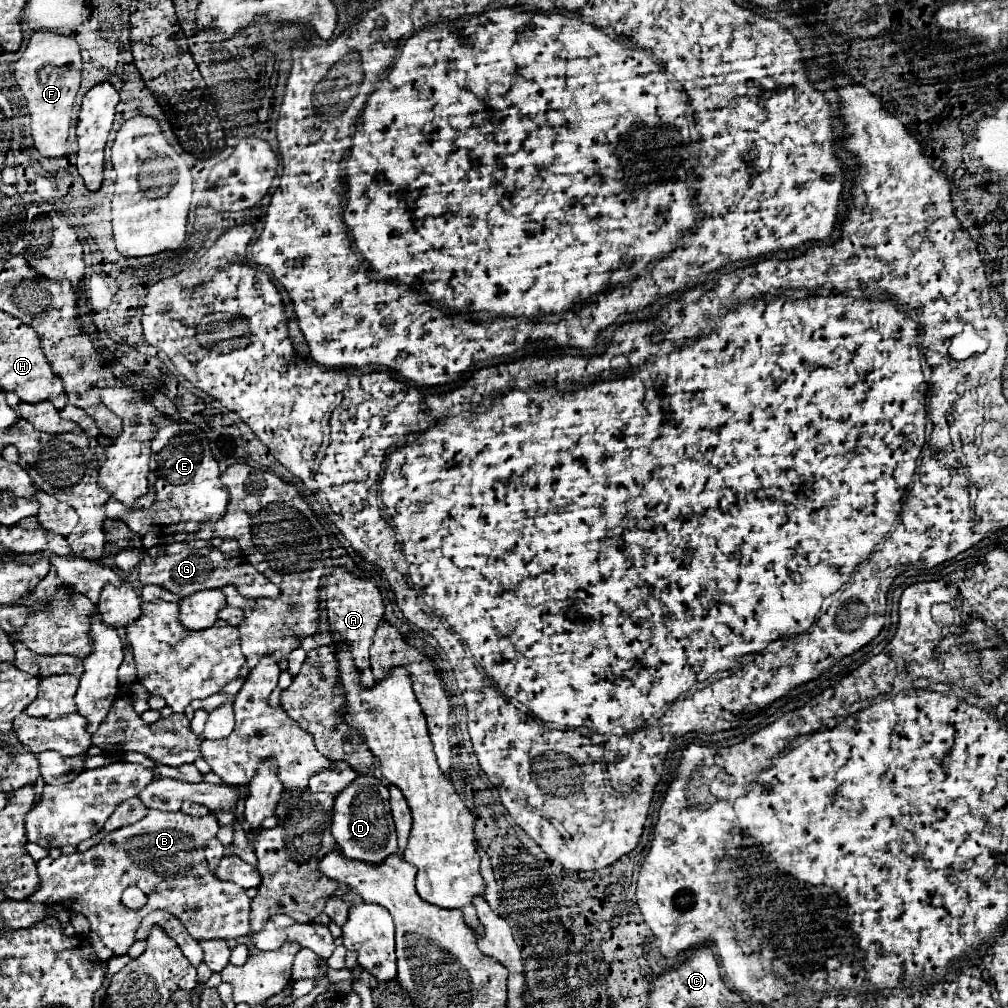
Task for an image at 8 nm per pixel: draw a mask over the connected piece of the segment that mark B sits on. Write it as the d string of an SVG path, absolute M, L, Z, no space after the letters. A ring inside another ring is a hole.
M149 811L141 821L133 825L125 825L101 839L95 847L91 847L85 853L75 853L75 855L61 855L59 859L45 857L37 863L37 871L41 877L41 889L33 895L31 901L59 901L67 911L71 913L81 913L89 919L91 931L101 937L101 941L113 949L115 955L125 955L129 947L137 941L135 931L139 929L141 921L145 915L149 915L155 909L163 909L177 917L189 935L195 941L205 941L205 939L239 939L243 935L249 935L249 897L243 887L237 887L237 883L223 883L219 881L211 871L209 865L205 863L203 855L203 845L207 839L215 837L219 829L219 823L215 817L189 817L185 813L171 813L171 811ZM137 885L141 891L147 895L147 905L141 909L127 909L121 905L121 893Z

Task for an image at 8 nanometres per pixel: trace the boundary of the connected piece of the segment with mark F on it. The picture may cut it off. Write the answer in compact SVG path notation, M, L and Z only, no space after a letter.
M37 31L27 43L21 59L15 63L15 79L27 99L31 113L31 135L35 149L43 157L67 155L67 139L73 117L73 101L81 83L81 49L71 35Z

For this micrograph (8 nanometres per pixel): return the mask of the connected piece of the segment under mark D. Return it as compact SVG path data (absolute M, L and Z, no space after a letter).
M359 775L345 791L335 799L333 807L333 825L331 835L335 837L341 853L349 859L363 863L381 863L389 855L397 855L397 833L389 807L389 789L381 779Z

